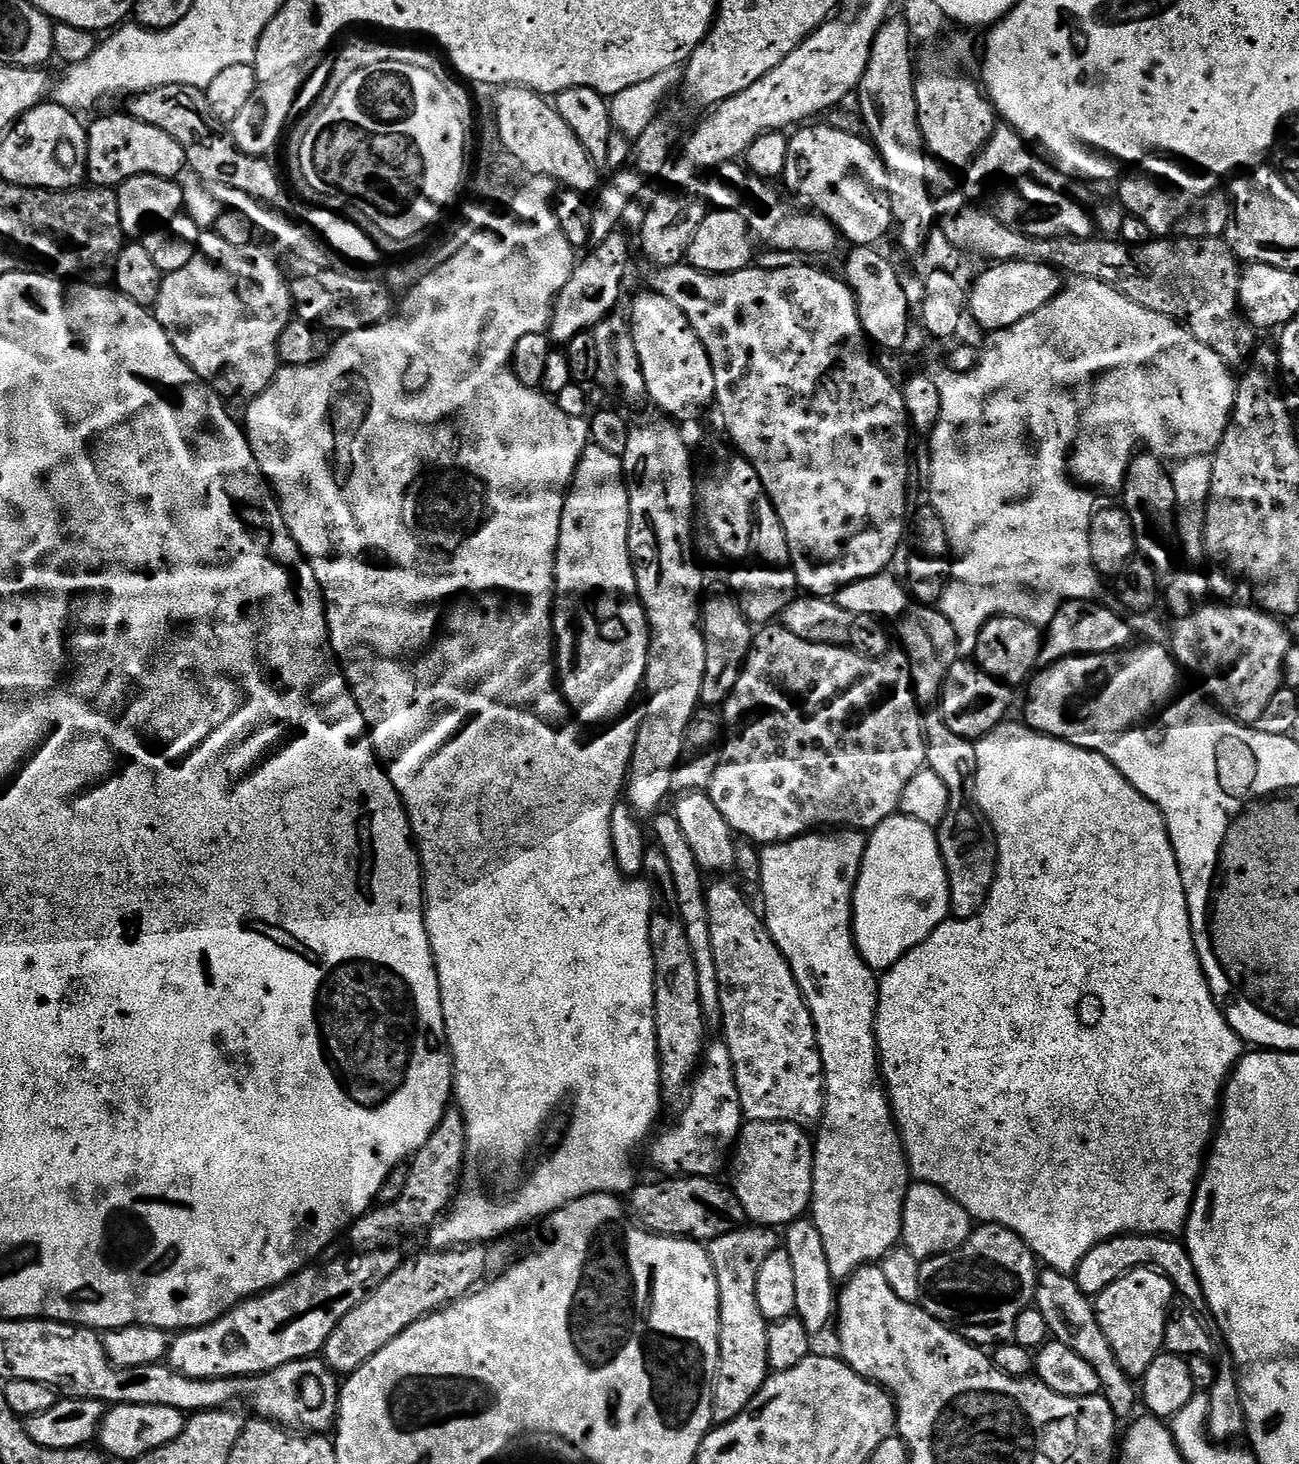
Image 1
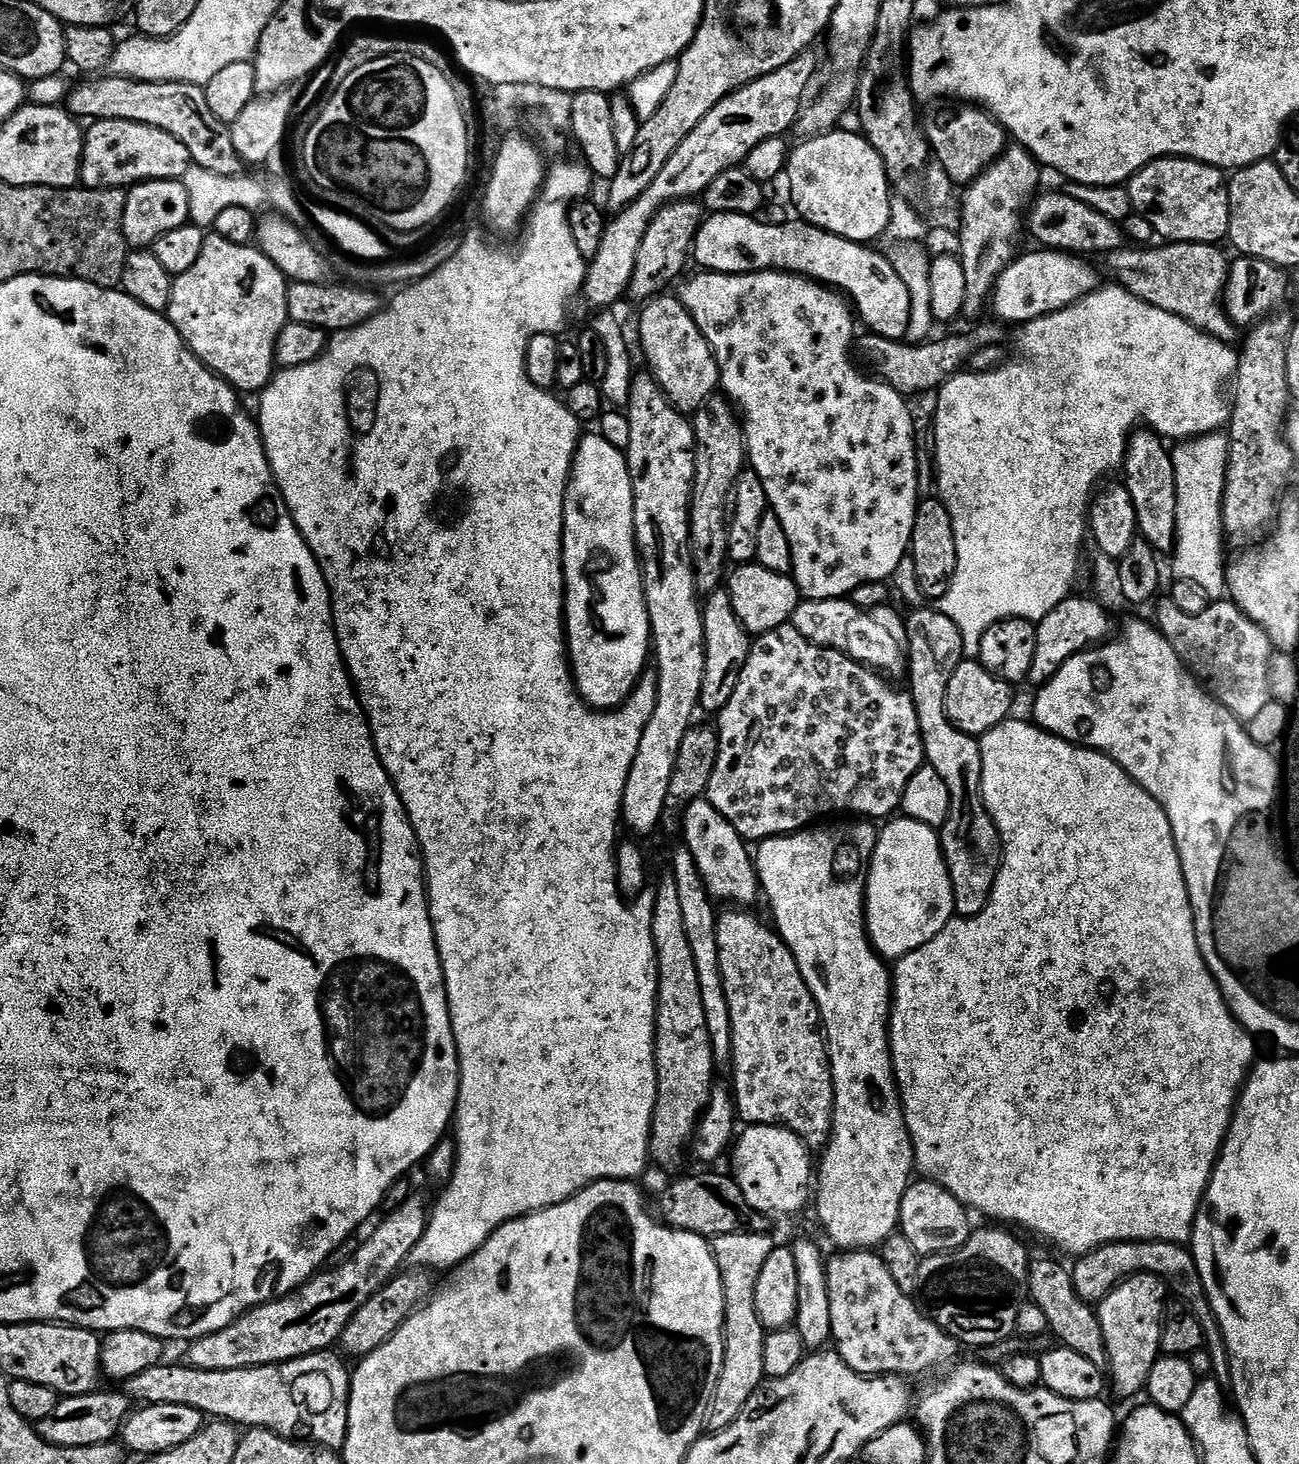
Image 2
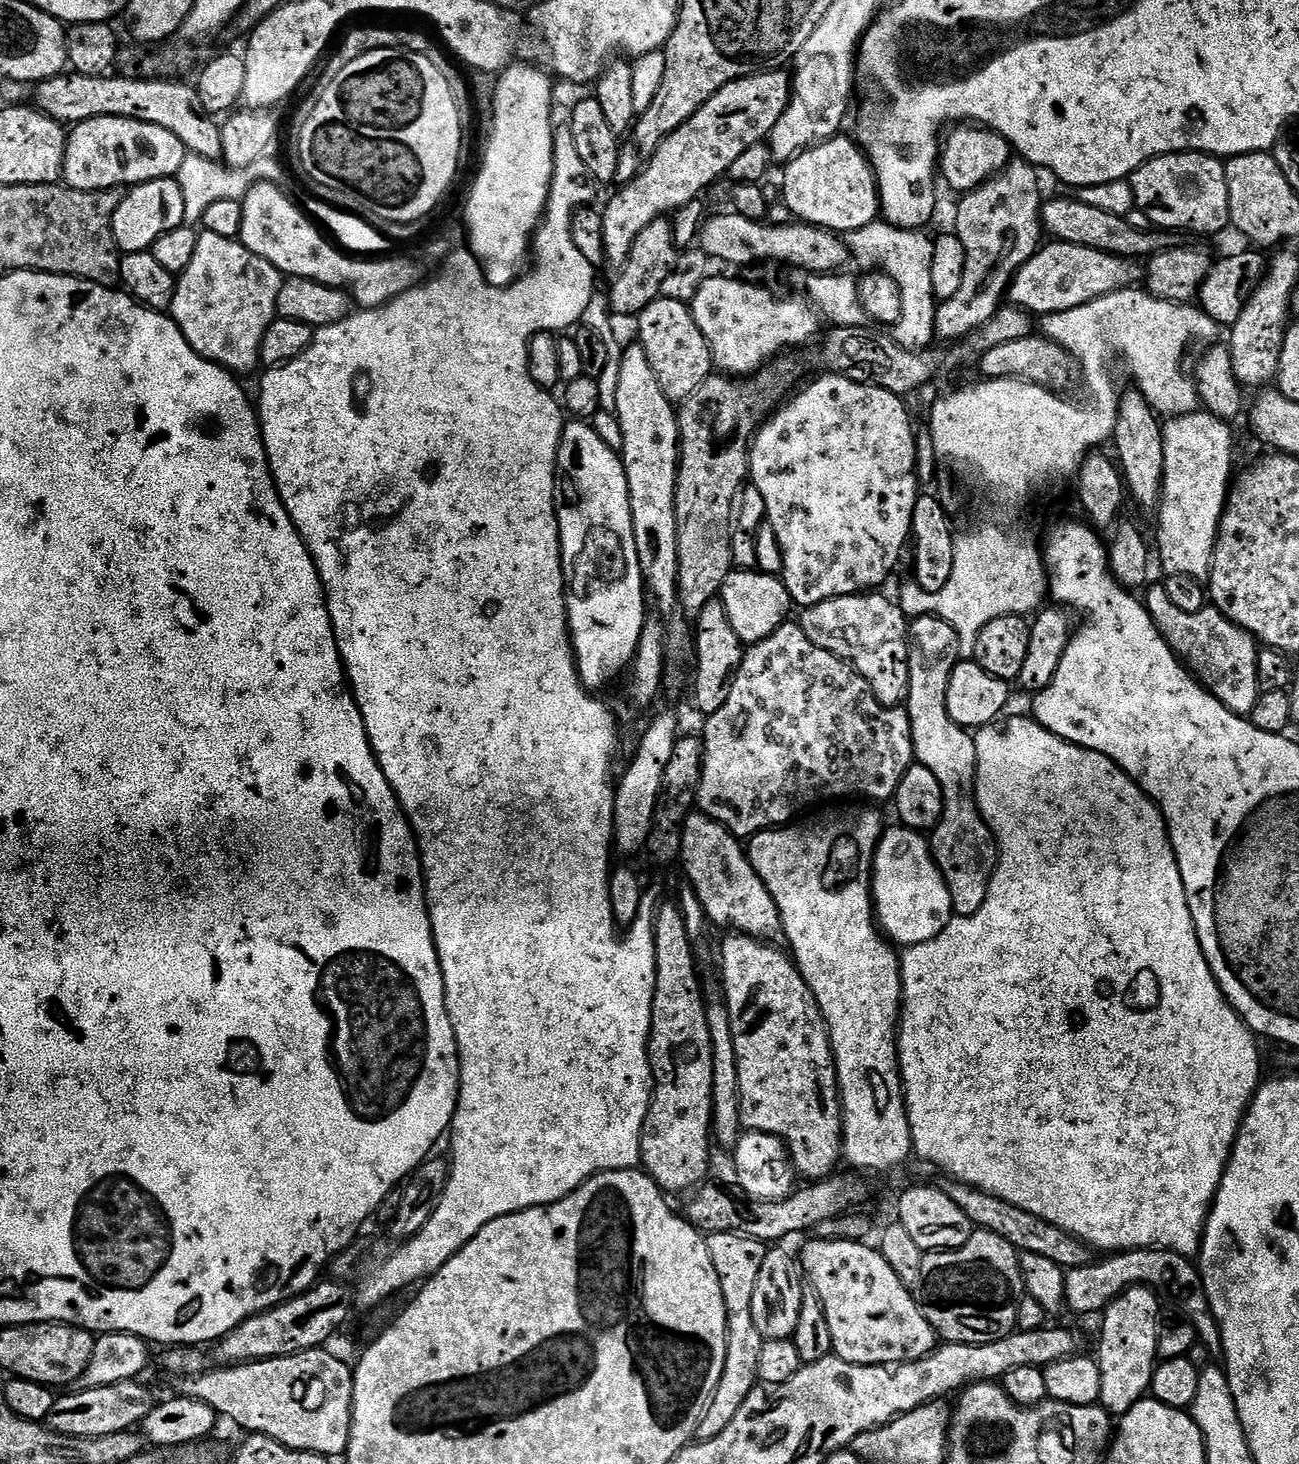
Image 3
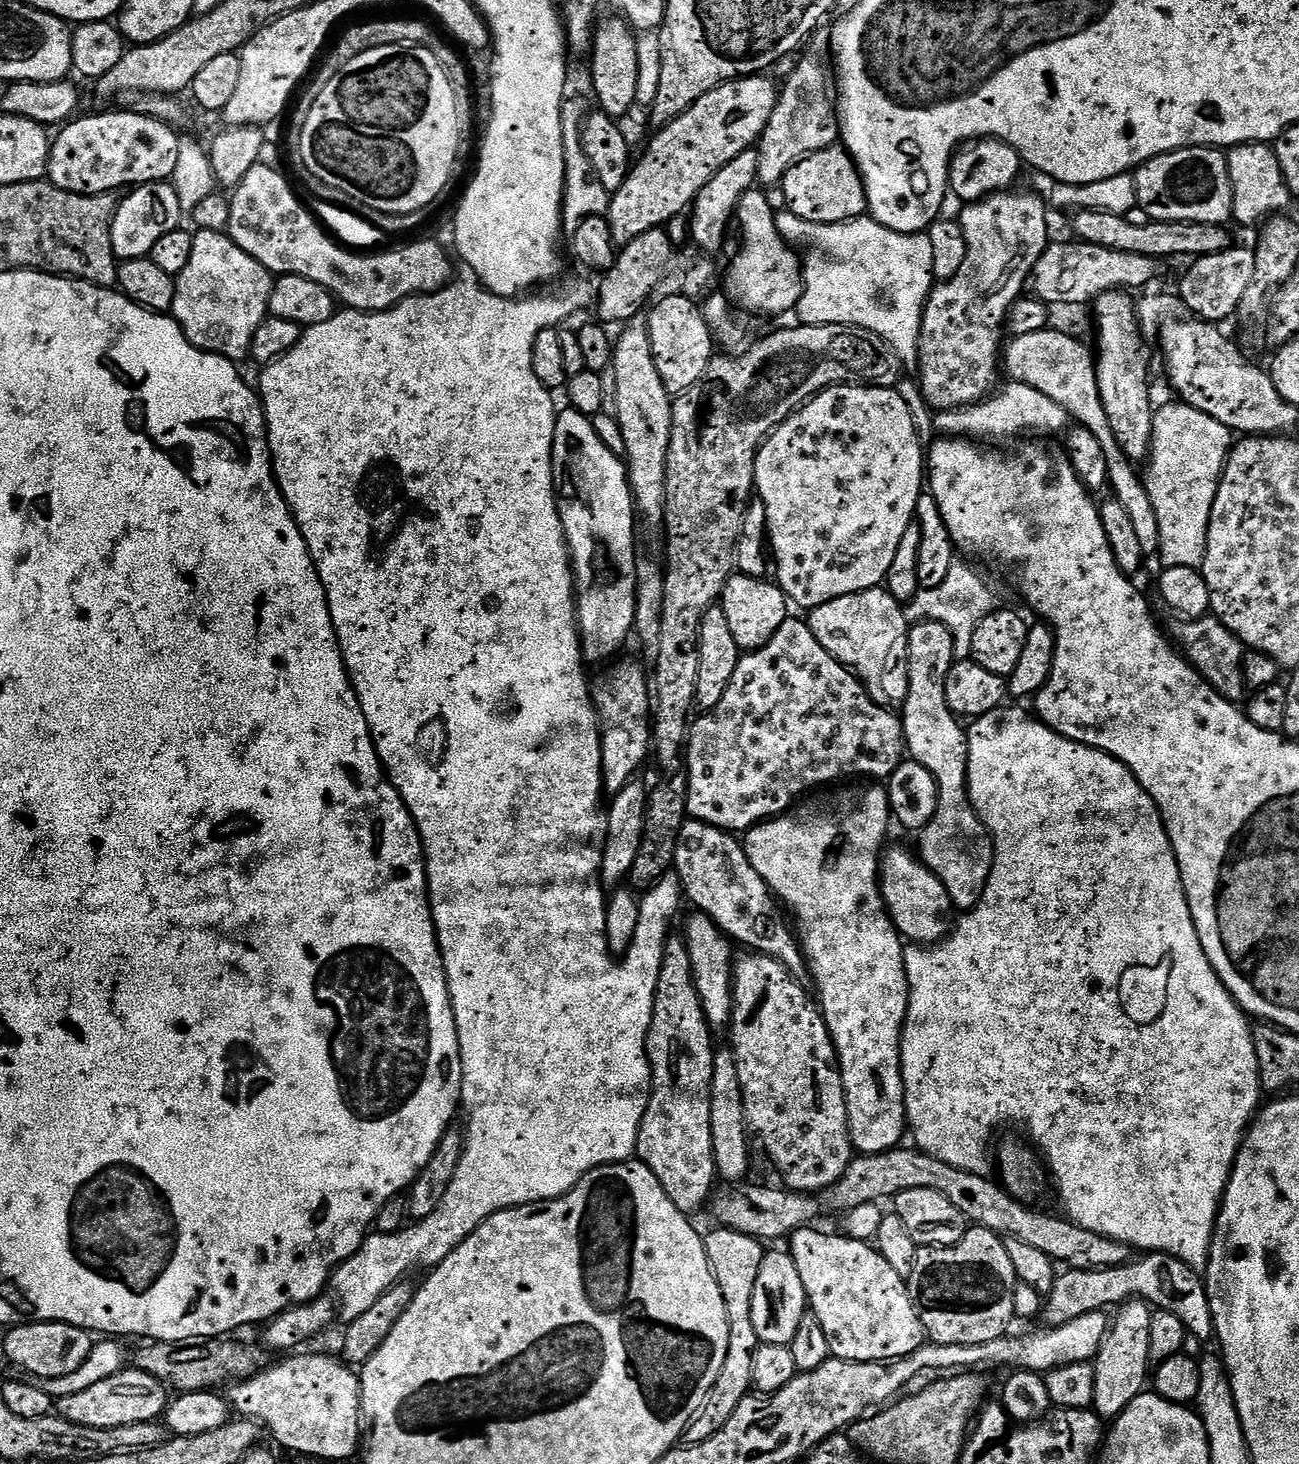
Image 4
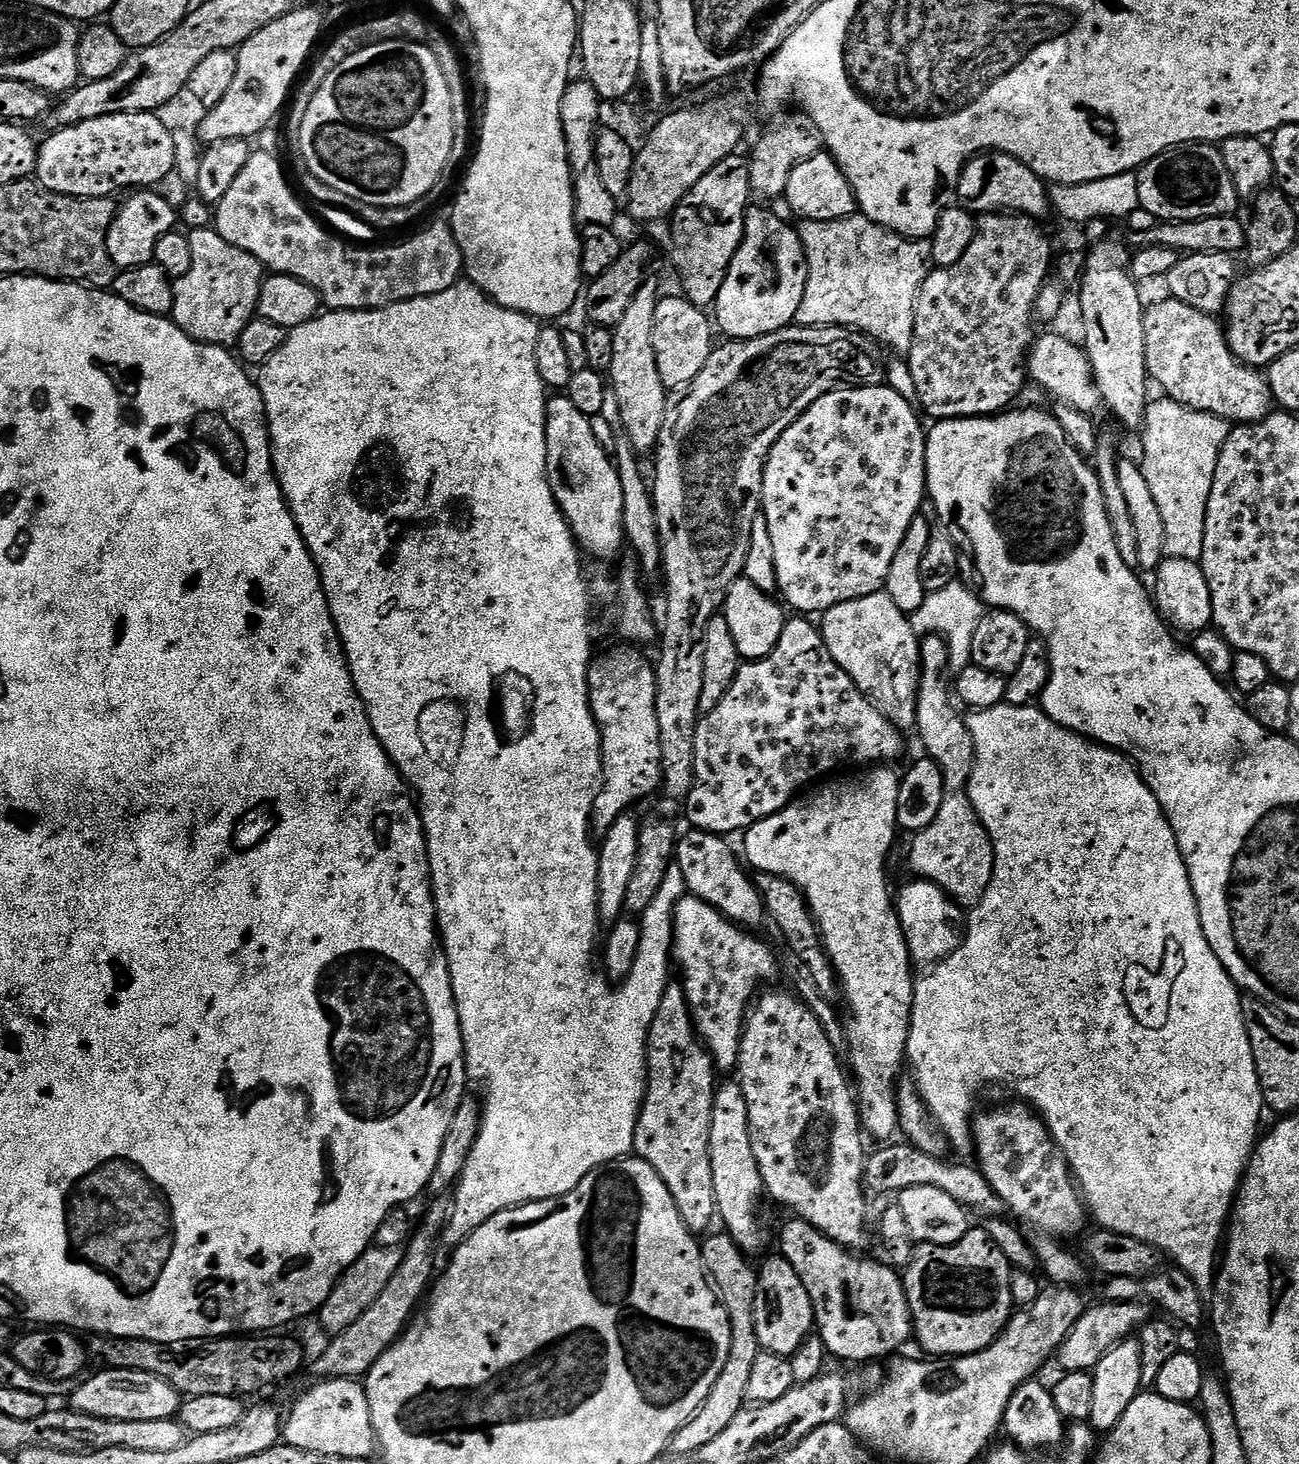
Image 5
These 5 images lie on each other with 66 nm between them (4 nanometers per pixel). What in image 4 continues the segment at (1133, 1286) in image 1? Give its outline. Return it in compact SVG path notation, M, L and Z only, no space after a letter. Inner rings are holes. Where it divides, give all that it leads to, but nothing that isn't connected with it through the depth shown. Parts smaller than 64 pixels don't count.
M1137 1298L1119 1305L1117 1316L1110 1320L1108 1337L1102 1342L1094 1367L1094 1402L1092 1408L1101 1421L1112 1422L1145 1391L1150 1380L1150 1322L1153 1309Z

